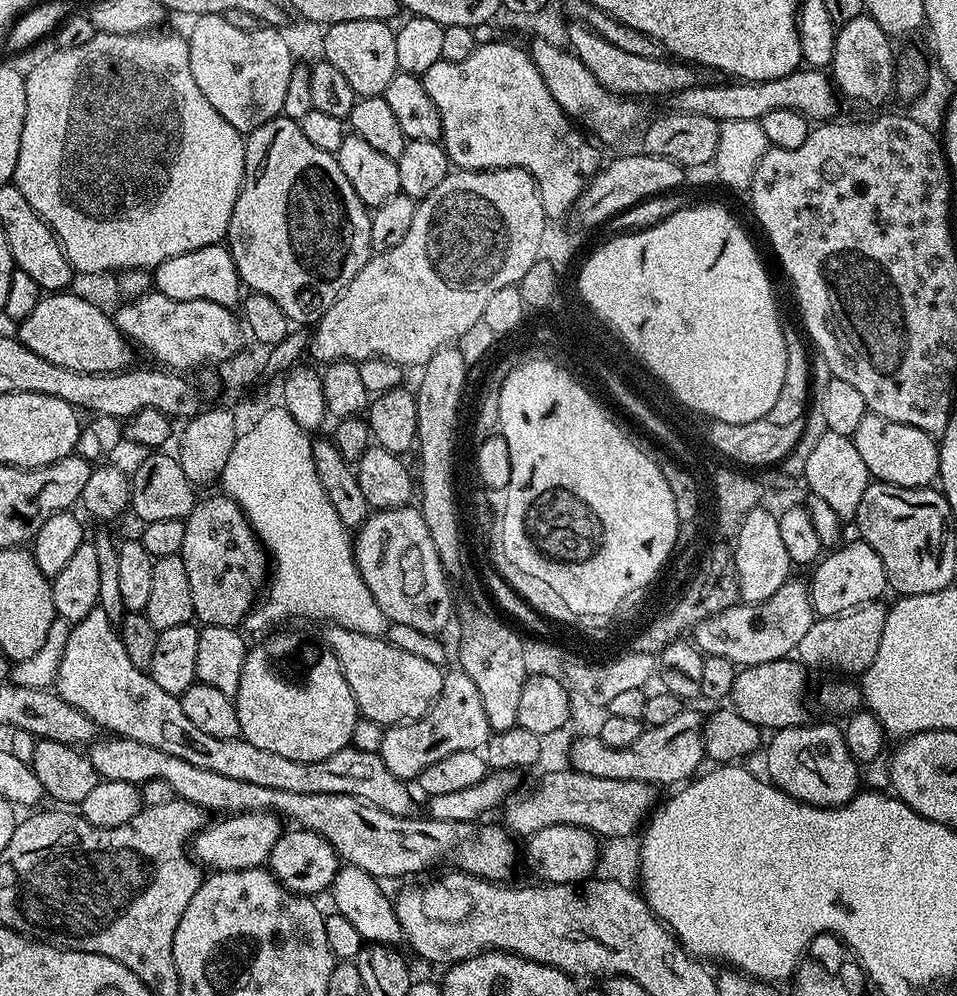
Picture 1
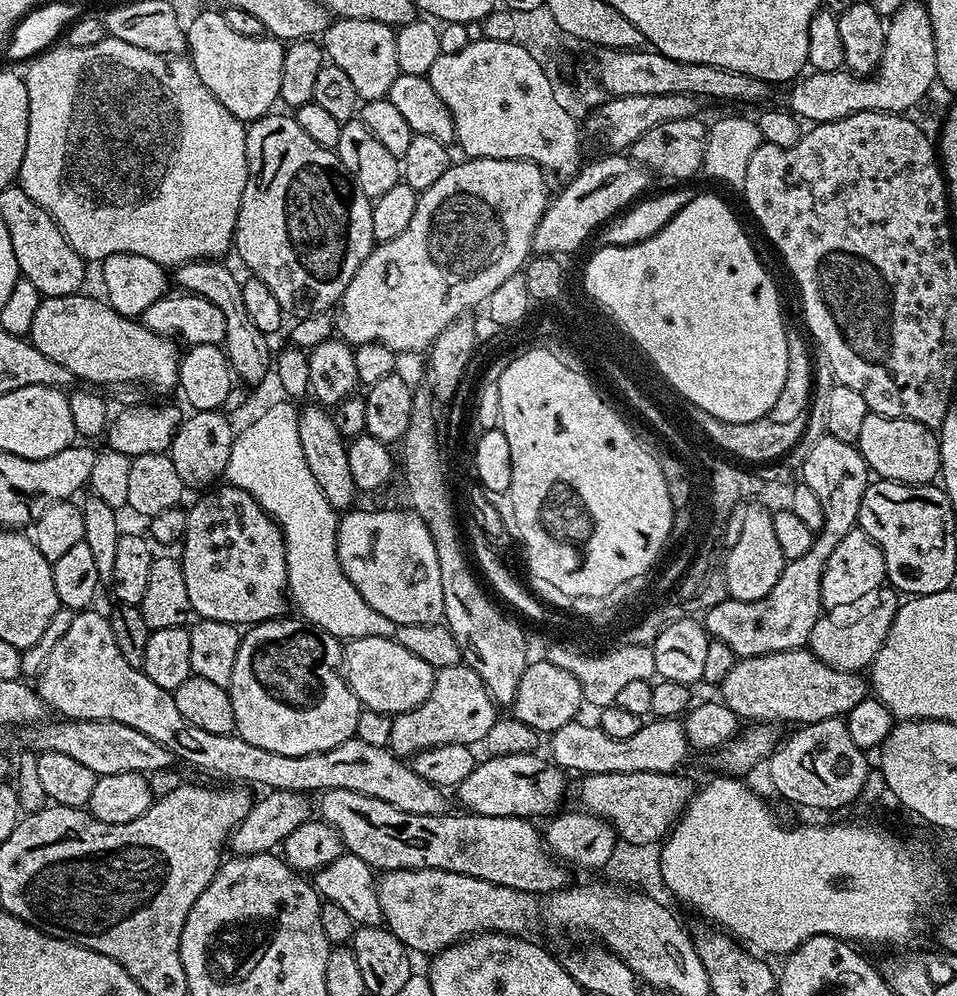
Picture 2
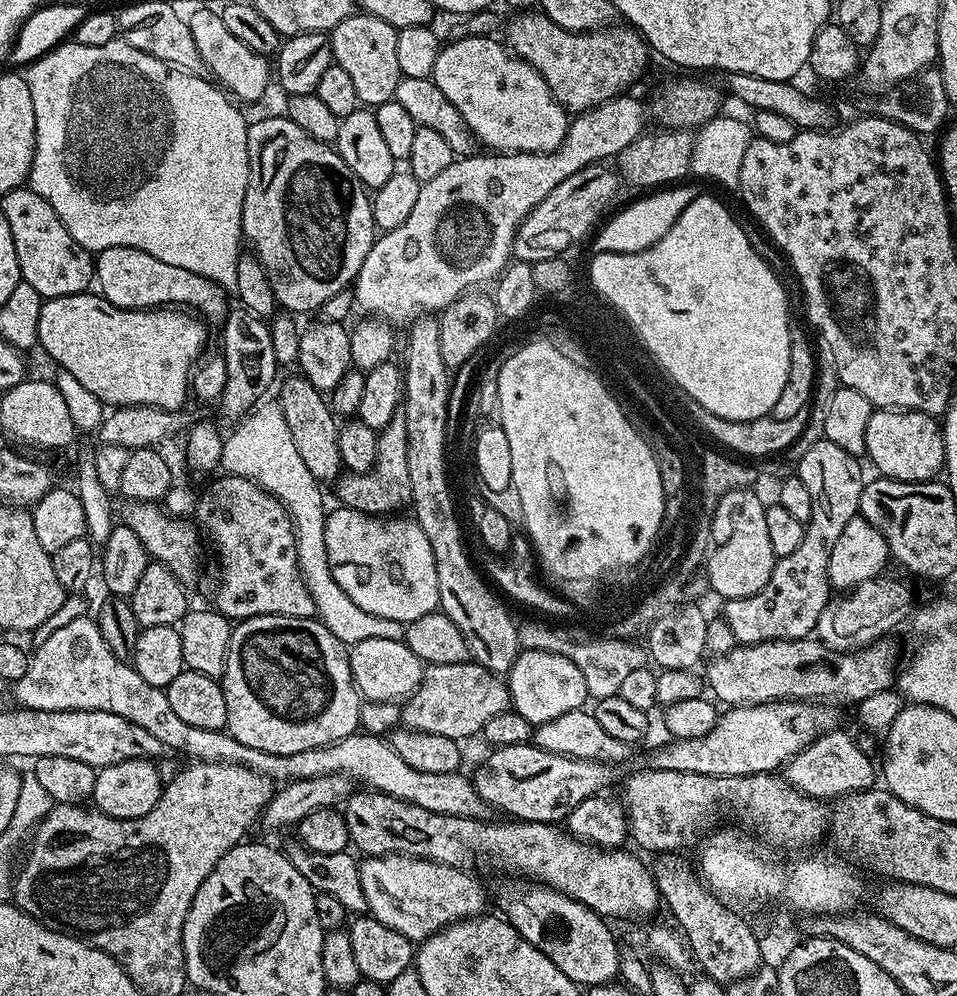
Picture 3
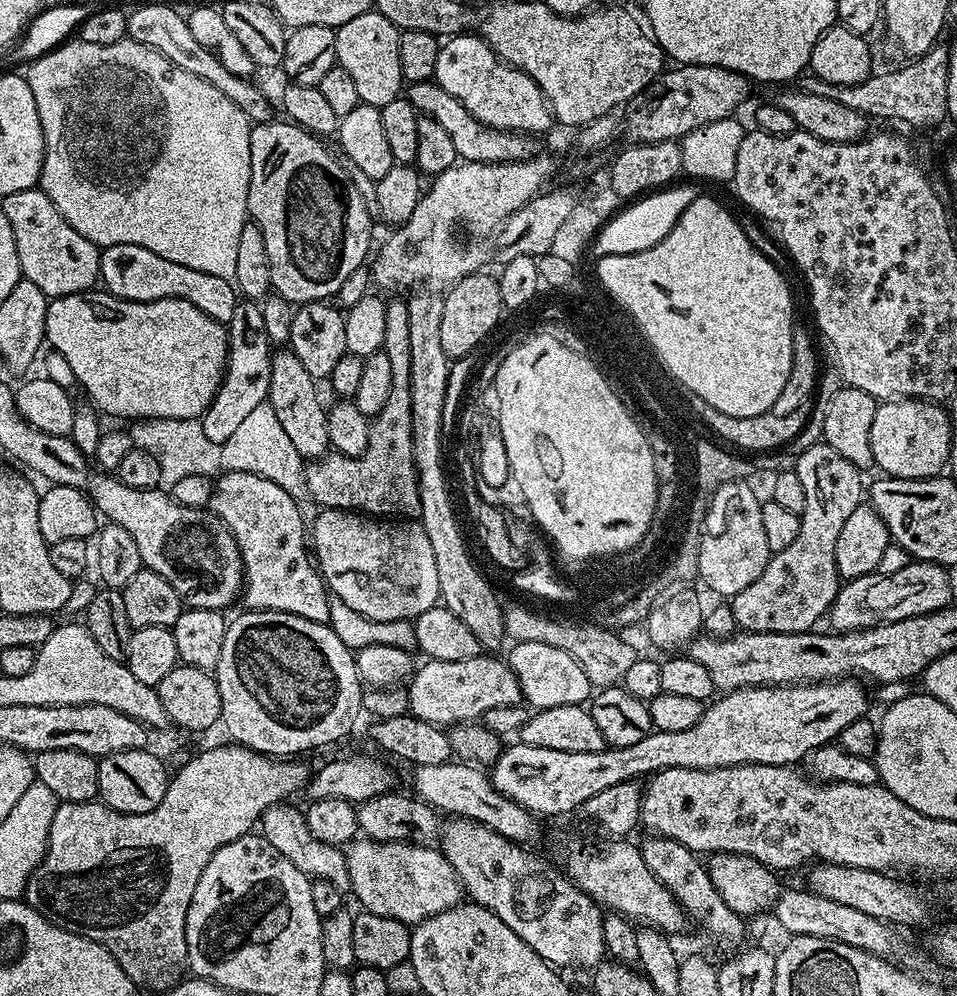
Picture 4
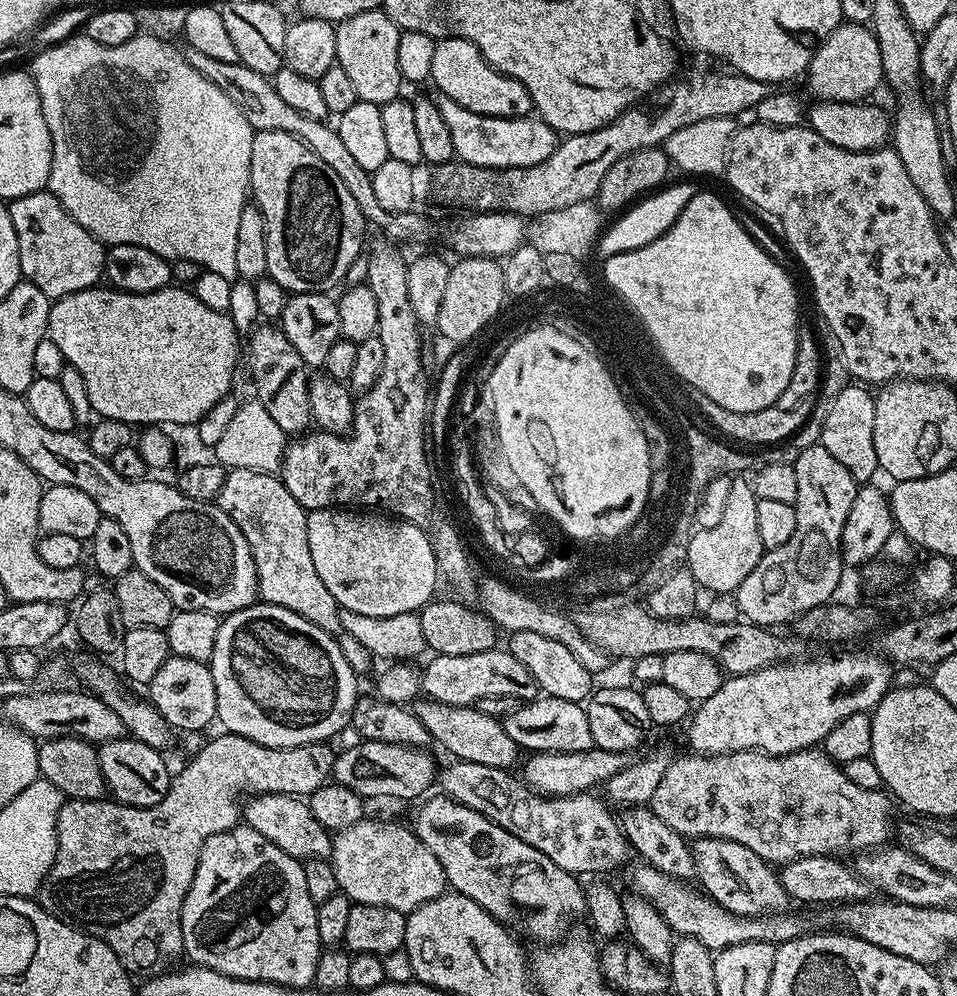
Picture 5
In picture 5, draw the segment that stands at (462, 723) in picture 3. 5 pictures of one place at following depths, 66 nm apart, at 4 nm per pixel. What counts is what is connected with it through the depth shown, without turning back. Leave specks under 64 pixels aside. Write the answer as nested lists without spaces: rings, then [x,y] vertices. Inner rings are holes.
[[[503,647],[482,650],[482,654],[433,655],[431,659],[428,665],[423,665],[420,678],[423,695],[429,700],[471,708],[482,698],[508,698],[515,702],[537,699],[534,674]]]

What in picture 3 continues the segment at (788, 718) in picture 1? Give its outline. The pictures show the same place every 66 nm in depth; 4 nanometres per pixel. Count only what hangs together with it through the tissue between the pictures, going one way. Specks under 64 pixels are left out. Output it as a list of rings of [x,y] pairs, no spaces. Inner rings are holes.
[[[819,638],[803,640],[771,640],[757,644],[741,644],[724,656],[713,656],[707,661],[708,676],[706,688],[721,705],[739,706],[741,704],[769,704],[775,700],[798,700],[801,702],[831,702],[833,705],[851,704],[856,706],[879,691],[893,687],[898,676],[896,664],[896,644],[892,638],[876,640],[859,651],[838,652]]]

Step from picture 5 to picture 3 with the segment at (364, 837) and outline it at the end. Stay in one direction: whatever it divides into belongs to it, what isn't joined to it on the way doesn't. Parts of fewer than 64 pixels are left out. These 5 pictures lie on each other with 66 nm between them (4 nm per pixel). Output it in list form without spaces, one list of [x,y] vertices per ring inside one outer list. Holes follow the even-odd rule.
[[[364,856],[359,861],[362,892],[366,894],[368,912],[382,926],[406,934],[413,942],[430,938],[435,932],[450,927],[485,911],[484,888],[471,871],[417,856]]]

